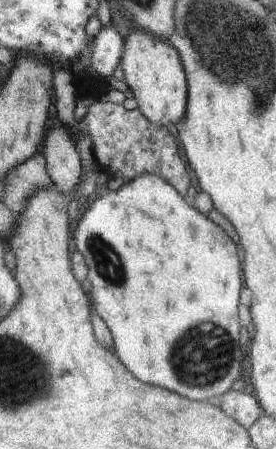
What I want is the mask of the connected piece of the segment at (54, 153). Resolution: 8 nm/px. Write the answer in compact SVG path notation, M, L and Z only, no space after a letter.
M64 126L47 131L46 135L46 142L40 151L45 158L48 176L54 190L70 195L77 188L83 169L77 146L72 144L72 138Z

